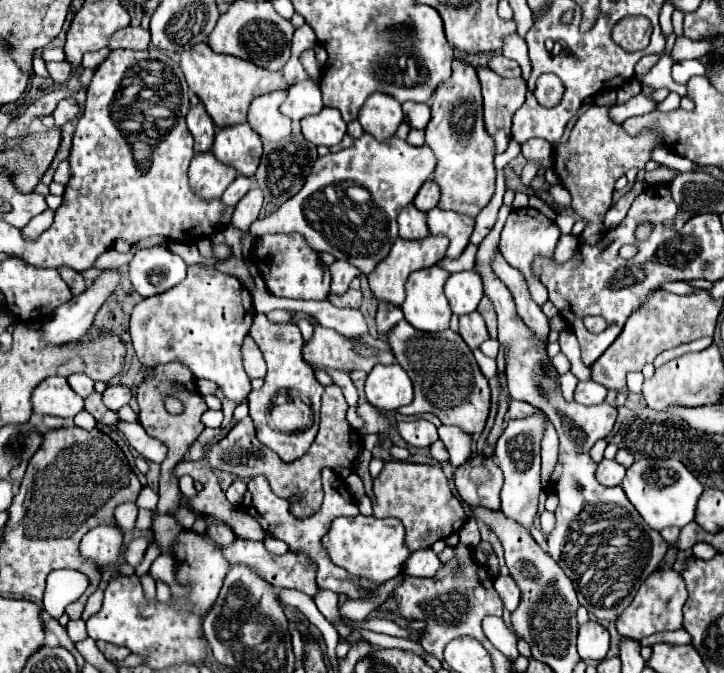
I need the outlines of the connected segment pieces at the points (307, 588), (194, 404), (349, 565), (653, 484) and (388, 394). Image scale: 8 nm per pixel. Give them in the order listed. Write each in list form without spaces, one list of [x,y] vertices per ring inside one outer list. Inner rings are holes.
[[[237,538],[233,544],[229,546],[221,546],[221,552],[225,556],[225,560],[233,566],[233,564],[245,564],[247,568],[253,568],[263,580],[267,580],[269,584],[277,586],[277,588],[293,588],[299,592],[305,592],[309,596],[315,596],[317,592],[317,584],[315,584],[315,566],[313,562],[309,562],[303,554],[293,554],[287,552],[285,556],[271,556],[263,542],[251,542],[251,540],[241,540]]]
[[[169,364],[169,366],[159,366],[157,368],[157,376],[153,382],[145,382],[145,394],[141,396],[139,392],[139,402],[143,402],[141,406],[145,408],[139,408],[139,422],[141,426],[145,428],[145,432],[153,438],[157,438],[159,442],[163,442],[169,452],[167,452],[167,458],[163,460],[161,464],[161,482],[159,482],[159,504],[157,504],[157,512],[159,514],[169,514],[173,512],[175,508],[179,508],[179,498],[181,498],[181,490],[177,486],[177,480],[173,478],[173,468],[177,462],[183,460],[185,452],[189,450],[189,444],[193,444],[193,440],[203,432],[203,424],[201,424],[201,414],[207,410],[203,398],[199,396],[197,388],[195,388],[195,380],[193,380],[193,374],[181,366],[181,364]],[[167,396],[175,396],[183,402],[183,412],[181,414],[169,414],[165,410],[165,398]]]
[[[355,516],[355,518],[335,518],[329,532],[323,536],[321,544],[327,550],[331,562],[351,576],[367,578],[371,582],[383,584],[389,578],[395,578],[407,556],[411,554],[405,544],[405,528],[397,518],[375,518],[375,516]]]
[[[641,458],[631,468],[621,482],[629,502],[637,508],[643,520],[653,530],[663,530],[669,526],[683,528],[695,520],[697,502],[703,494],[703,484],[679,462],[673,458]]]
[[[377,364],[365,382],[367,400],[379,410],[397,410],[399,406],[411,404],[413,384],[407,372],[399,364]]]

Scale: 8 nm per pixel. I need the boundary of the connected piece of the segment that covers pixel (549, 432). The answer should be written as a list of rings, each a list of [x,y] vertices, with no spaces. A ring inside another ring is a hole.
[[[549,420],[545,422],[545,438],[541,440],[541,458],[543,458],[543,466],[541,466],[541,480],[543,480],[543,488],[549,486],[549,474],[557,462],[557,432],[555,428],[549,424]]]

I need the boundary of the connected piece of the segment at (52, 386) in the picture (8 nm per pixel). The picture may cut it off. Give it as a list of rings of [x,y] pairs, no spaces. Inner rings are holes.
[[[51,376],[33,390],[33,412],[73,418],[83,410],[83,400],[71,390],[67,378]]]

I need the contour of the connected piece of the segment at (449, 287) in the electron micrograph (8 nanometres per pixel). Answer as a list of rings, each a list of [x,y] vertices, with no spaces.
[[[475,270],[455,272],[445,282],[445,296],[453,314],[469,314],[479,306],[479,300],[483,298],[483,280]]]

